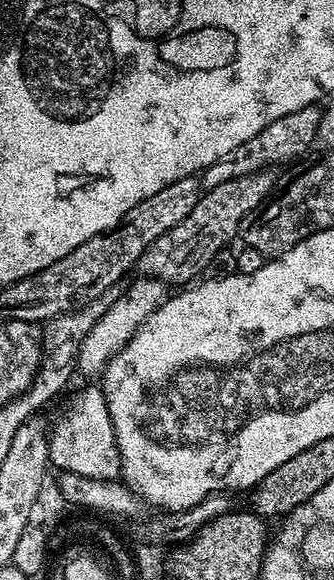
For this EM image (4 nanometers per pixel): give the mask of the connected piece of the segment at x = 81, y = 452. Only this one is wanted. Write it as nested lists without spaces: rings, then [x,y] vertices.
[[[93,384],[82,394],[75,395],[65,419],[55,423],[53,430],[51,426],[48,436],[49,460],[56,469],[58,466],[58,471],[101,481],[113,480],[120,475],[121,457],[117,455],[115,432],[100,385]]]

